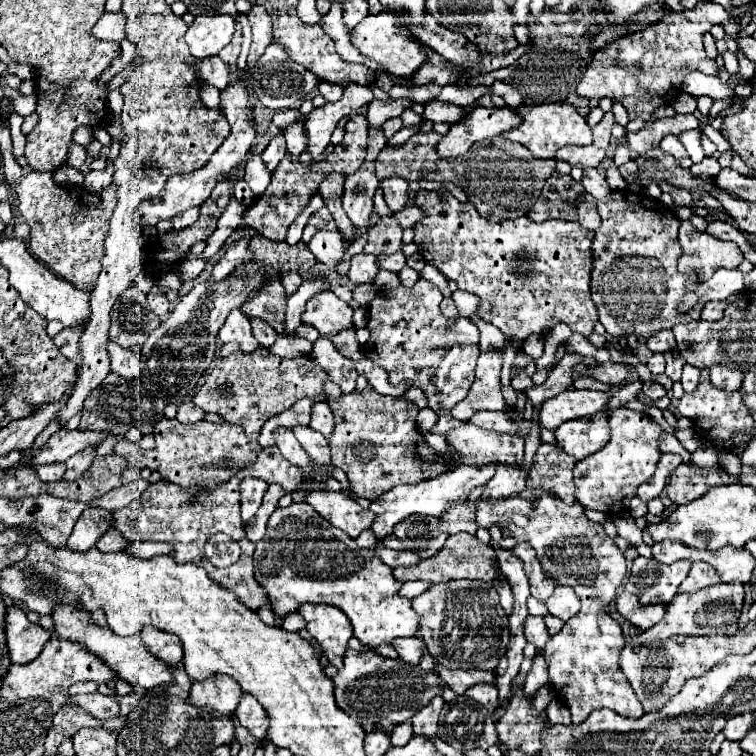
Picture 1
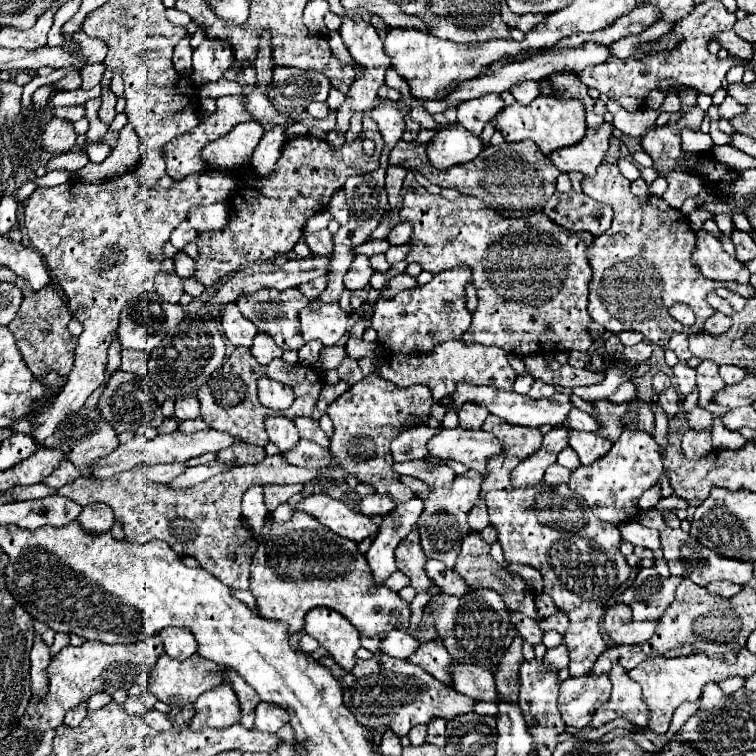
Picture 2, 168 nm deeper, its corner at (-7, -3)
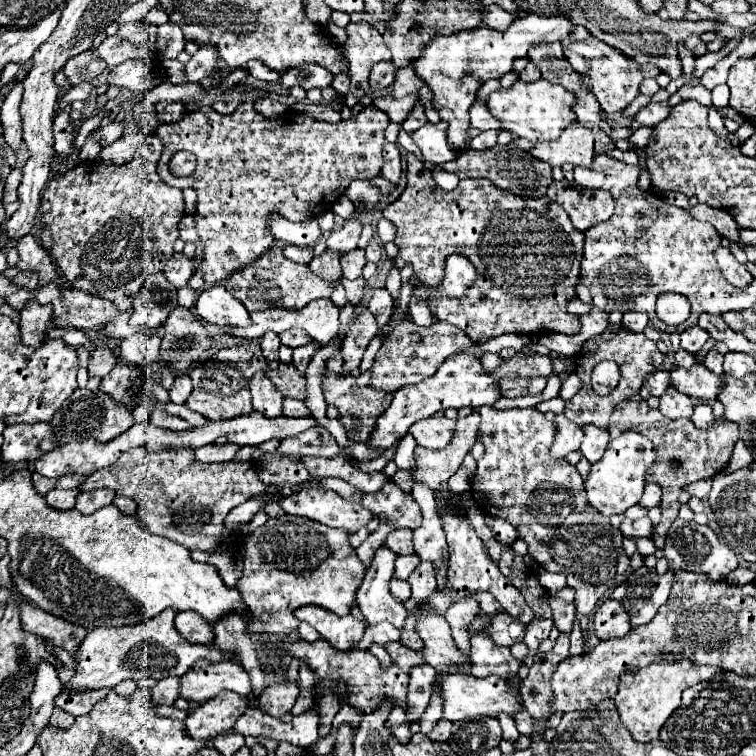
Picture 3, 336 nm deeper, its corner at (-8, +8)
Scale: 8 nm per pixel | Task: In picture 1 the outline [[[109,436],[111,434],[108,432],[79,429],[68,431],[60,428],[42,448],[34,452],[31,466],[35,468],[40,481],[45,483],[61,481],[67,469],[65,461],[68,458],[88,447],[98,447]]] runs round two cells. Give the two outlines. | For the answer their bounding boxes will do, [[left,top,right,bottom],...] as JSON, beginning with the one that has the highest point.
[[31,428,111,468],[35,462,66,483]]

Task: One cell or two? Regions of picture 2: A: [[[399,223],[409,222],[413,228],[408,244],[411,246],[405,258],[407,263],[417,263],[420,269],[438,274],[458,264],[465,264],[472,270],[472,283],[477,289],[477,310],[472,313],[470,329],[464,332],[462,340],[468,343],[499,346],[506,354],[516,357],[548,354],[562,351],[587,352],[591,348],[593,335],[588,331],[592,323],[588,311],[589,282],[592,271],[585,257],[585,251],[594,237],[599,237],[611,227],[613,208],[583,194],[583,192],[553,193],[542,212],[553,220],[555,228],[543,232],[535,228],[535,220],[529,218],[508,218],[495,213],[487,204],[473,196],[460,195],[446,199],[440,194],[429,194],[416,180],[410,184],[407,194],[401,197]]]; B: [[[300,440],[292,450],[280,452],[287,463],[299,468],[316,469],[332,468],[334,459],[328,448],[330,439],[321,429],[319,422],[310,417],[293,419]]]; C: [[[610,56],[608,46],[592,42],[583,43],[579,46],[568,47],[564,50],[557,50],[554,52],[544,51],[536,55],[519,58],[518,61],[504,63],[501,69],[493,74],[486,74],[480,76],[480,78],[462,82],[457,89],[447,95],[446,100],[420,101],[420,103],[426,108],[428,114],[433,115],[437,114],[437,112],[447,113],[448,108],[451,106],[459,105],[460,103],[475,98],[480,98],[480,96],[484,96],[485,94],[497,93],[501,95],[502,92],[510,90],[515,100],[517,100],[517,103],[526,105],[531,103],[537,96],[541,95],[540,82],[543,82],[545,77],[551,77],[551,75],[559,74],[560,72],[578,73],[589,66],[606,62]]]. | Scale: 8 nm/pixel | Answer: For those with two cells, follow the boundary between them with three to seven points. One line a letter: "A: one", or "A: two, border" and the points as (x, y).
A: two, border (557, 225), (561, 225), (571, 231), (586, 231), (593, 237)
B: two, border (300, 439), (311, 440), (327, 447)
C: two, border (539, 83), (533, 80), (524, 80), (516, 83), (510, 89)

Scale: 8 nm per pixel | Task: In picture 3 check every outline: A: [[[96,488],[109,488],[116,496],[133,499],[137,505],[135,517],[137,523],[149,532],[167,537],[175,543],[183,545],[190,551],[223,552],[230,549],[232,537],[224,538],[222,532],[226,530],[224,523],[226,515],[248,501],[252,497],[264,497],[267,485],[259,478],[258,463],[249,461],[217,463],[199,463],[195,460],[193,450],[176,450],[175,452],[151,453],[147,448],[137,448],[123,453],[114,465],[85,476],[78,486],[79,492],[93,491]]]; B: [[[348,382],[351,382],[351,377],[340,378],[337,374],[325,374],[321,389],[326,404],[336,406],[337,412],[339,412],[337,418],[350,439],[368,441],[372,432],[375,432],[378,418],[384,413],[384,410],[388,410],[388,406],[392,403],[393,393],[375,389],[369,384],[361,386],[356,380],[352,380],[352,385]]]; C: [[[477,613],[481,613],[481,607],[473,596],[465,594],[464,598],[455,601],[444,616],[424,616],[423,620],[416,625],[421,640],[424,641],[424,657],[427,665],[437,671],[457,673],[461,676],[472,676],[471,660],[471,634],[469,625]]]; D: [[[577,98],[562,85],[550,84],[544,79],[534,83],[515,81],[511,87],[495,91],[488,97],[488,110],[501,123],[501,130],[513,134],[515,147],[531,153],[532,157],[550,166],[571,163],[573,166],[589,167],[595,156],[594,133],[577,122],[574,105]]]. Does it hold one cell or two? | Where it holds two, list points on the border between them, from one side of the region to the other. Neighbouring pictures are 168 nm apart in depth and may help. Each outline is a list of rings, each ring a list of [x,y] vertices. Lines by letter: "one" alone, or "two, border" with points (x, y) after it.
A: one
B: one
C: two, border (444, 616), (455, 644), (465, 654), (469, 655)
D: two, border (576, 123), (569, 125), (558, 136), (549, 141), (533, 141), (524, 137), (514, 138)

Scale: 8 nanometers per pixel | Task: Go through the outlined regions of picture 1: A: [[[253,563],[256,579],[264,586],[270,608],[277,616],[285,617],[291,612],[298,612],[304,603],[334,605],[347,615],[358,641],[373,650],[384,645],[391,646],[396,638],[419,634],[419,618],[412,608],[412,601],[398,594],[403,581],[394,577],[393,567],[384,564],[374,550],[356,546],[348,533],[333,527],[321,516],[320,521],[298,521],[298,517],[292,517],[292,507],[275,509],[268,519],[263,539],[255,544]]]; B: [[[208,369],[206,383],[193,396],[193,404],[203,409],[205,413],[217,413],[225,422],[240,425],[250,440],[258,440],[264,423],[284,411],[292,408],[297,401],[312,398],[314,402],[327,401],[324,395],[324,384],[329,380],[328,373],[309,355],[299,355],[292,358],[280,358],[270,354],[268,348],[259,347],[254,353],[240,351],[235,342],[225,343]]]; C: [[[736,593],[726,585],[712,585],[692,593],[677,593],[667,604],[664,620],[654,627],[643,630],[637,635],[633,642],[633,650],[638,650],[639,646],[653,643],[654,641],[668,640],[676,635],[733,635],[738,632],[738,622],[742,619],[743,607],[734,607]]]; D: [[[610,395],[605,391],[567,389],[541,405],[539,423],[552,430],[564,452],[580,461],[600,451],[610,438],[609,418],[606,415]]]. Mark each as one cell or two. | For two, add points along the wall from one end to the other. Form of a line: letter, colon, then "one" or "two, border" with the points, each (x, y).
A: one
B: one
C: one
D: two, border (605, 409), (587, 416), (566, 420), (554, 431)

